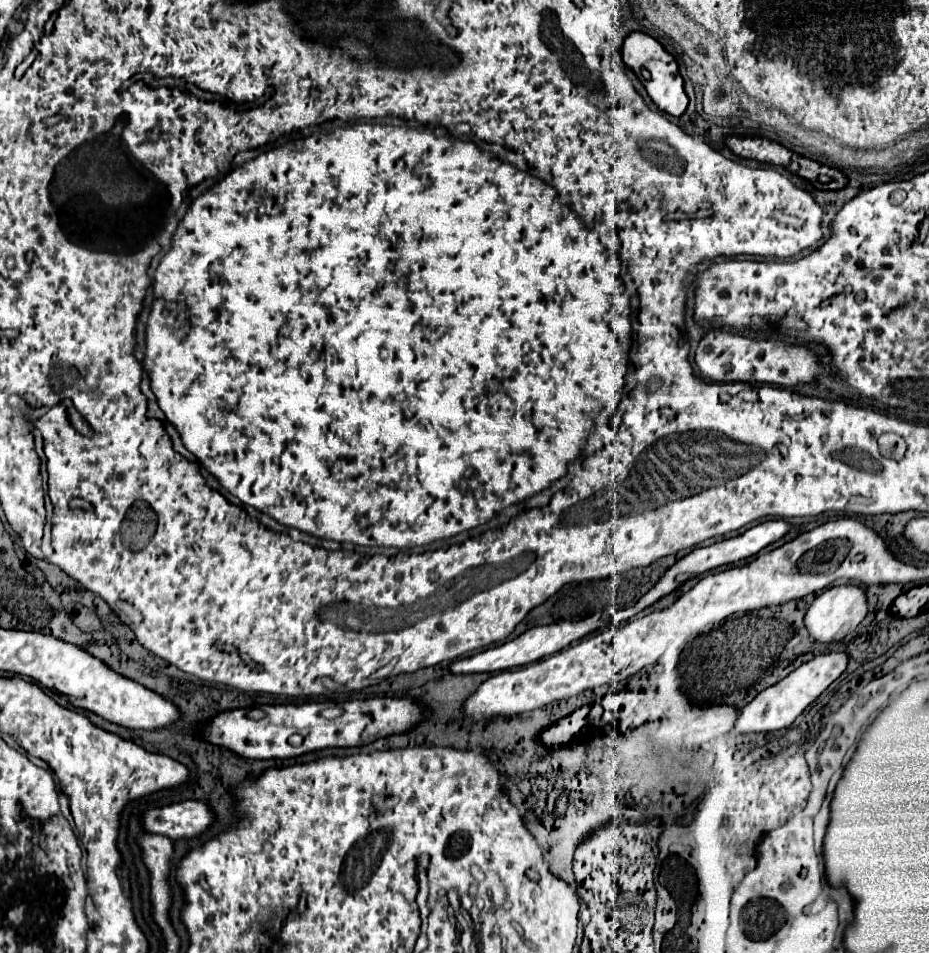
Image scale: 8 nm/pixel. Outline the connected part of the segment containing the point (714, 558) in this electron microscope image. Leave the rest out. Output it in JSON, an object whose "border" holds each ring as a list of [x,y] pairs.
{"border":[[[784,519],[764,521],[764,523],[758,523],[756,527],[752,527],[752,529],[744,531],[744,533],[742,533],[742,535],[738,535],[738,537],[718,541],[718,543],[714,543],[714,545],[710,545],[710,547],[694,549],[692,553],[688,553],[686,557],[682,557],[680,561],[676,561],[676,565],[672,565],[672,567],[664,573],[664,577],[656,583],[656,587],[654,587],[654,589],[650,589],[650,591],[648,591],[646,595],[643,595],[634,605],[637,604],[636,606],[642,609],[645,603],[644,601],[646,601],[646,597],[648,598],[648,605],[654,605],[658,599],[662,599],[664,595],[668,595],[668,593],[672,593],[674,589],[678,589],[678,587],[682,585],[682,581],[690,579],[690,577],[694,577],[694,575],[698,575],[698,573],[706,573],[706,571],[716,569],[716,567],[720,567],[720,565],[730,565],[730,563],[738,563],[738,561],[742,561],[742,559],[754,557],[758,551],[762,551],[762,549],[764,549],[764,547],[768,547],[770,543],[774,543],[774,541],[782,539],[790,529],[792,529],[792,527],[790,527],[790,523],[786,523]]]}

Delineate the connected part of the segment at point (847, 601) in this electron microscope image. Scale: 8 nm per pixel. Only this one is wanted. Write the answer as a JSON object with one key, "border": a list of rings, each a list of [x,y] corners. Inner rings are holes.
{"border":[[[836,585],[818,595],[804,617],[808,633],[814,641],[840,641],[852,633],[868,615],[868,595],[858,585]]]}

